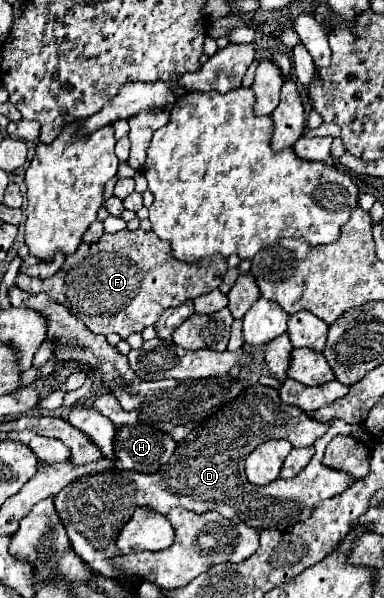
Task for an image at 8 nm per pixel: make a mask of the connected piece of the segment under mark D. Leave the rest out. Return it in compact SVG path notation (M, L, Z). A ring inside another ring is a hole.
M249 385L217 415L195 427L195 431L179 441L173 457L161 471L145 475L125 469L109 469L75 479L73 509L59 509L59 517L67 529L73 551L93 571L113 579L121 577L123 573L115 571L107 559L119 555L115 549L115 537L119 535L123 523L131 519L133 509L139 505L155 507L163 515L167 515L173 507L185 507L197 513L219 511L227 519L243 519L243 523L253 529L291 527L301 519L307 519L315 505L339 495L354 483L353 477L346 472L333 471L322 464L325 447L337 433L359 439L367 433L367 427L339 419L313 419L305 411L299 411L299 407L285 405L279 399L277 389L265 385ZM271 439L287 439L293 447L315 443L315 454L310 464L296 477L278 478L267 487L255 487L253 483L247 483L245 459L257 445Z

